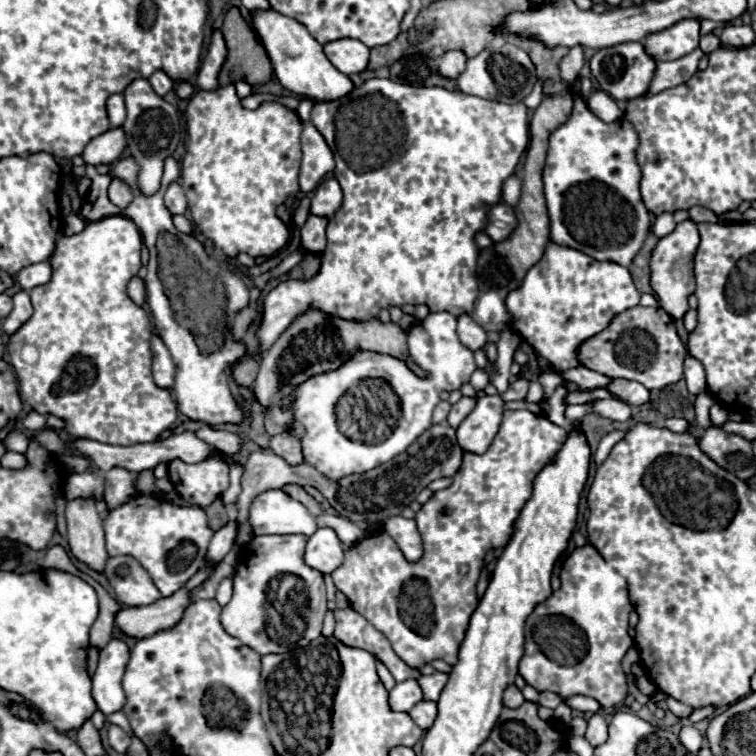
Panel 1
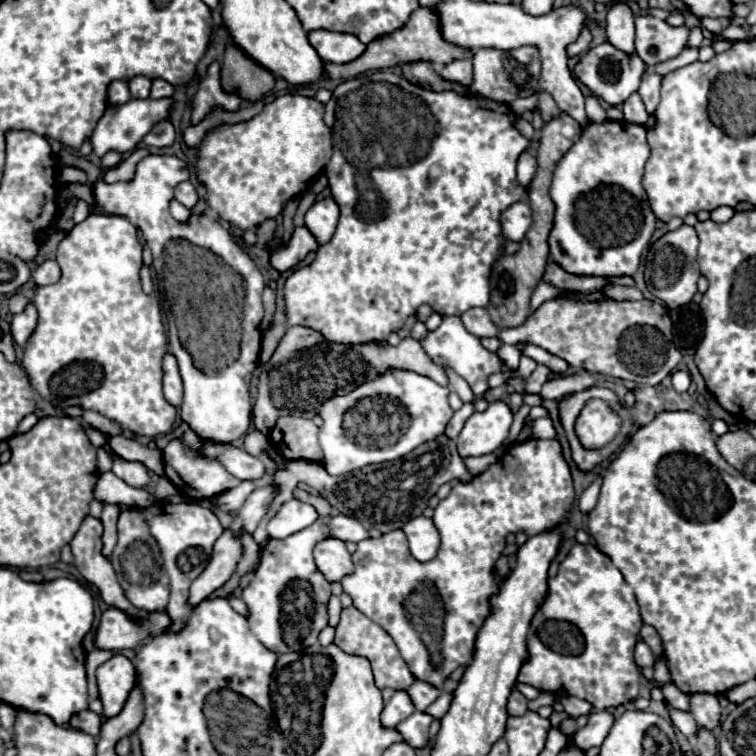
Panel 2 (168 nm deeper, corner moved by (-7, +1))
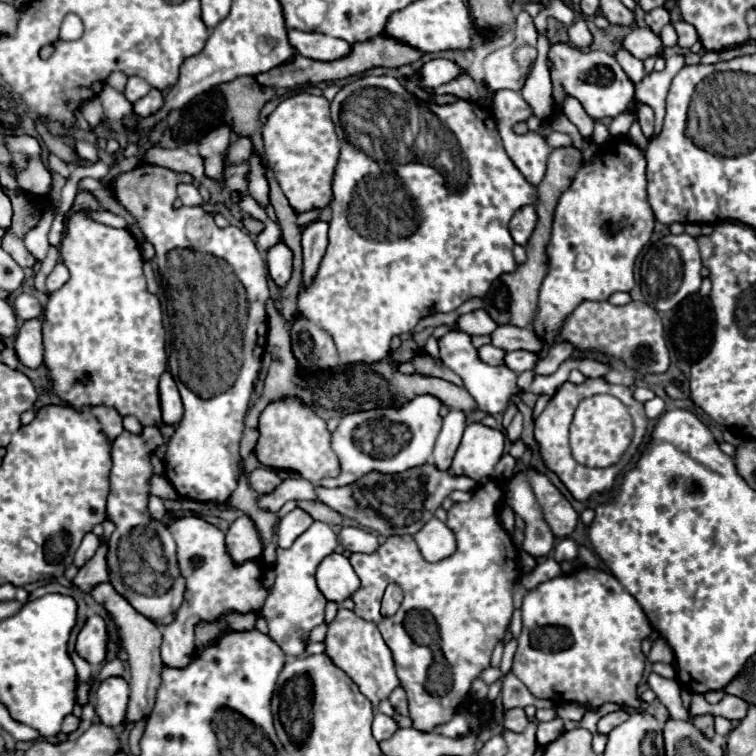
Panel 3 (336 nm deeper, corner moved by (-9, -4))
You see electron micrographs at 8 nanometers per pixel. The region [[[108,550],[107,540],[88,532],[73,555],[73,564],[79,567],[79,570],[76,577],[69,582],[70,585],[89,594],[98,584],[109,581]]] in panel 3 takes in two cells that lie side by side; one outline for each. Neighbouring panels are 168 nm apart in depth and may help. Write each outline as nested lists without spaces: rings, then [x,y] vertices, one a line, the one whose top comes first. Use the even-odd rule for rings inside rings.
[[[88,532],[87,535],[82,538],[81,544],[73,555],[73,564],[79,568],[83,567],[83,565],[96,554],[101,540],[102,538],[99,538],[93,532]]]
[[[102,539],[96,550],[96,554],[83,567],[79,568],[76,577],[69,582],[70,585],[76,586],[84,593],[89,594],[98,584],[109,581],[109,569],[107,565],[108,550],[107,540]]]

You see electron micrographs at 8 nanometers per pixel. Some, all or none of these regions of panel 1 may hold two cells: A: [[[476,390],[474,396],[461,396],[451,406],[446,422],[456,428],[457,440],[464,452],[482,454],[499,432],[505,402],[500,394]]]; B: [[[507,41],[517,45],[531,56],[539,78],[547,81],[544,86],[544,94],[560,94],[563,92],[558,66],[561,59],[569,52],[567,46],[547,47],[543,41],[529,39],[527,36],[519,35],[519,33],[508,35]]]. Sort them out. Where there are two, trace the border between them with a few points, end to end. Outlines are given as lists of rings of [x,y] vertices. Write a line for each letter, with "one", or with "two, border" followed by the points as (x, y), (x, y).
A: two, border (486, 392), (471, 410), (455, 427)
B: one

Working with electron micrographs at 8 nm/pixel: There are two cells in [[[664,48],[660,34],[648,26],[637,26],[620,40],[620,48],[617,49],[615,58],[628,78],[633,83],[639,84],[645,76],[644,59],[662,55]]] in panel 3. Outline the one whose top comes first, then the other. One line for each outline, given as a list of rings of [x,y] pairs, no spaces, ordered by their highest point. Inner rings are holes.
[[[634,27],[630,33],[620,40],[620,47],[628,50],[629,54],[637,59],[662,55],[665,45],[662,44],[660,34],[652,31],[650,27]]]
[[[621,47],[617,49],[615,58],[633,83],[639,84],[644,79],[645,69],[641,59],[637,59],[634,55],[629,54],[628,50]]]

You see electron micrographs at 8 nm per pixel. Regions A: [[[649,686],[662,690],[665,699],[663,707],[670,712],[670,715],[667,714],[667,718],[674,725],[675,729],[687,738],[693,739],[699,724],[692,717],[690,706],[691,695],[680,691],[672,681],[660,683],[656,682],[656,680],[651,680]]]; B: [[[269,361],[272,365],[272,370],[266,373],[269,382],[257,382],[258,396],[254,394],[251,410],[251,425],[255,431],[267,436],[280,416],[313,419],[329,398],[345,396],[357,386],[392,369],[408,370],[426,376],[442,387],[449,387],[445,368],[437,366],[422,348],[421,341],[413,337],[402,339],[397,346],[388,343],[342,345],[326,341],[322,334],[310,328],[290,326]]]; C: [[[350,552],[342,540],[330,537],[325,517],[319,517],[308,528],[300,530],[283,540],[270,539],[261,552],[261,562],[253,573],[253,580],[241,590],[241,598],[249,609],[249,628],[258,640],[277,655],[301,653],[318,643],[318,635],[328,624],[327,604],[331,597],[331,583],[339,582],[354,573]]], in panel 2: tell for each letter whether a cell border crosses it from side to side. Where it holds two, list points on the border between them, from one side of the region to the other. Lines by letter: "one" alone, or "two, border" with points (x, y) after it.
A: two, border (664, 703), (666, 702), (690, 713)
B: one
C: two, border (329, 537), (327, 536), (322, 539), (313, 548), (312, 556), (318, 571), (330, 583)

